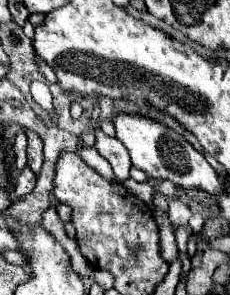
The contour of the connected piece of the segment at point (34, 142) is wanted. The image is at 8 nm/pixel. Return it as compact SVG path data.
M26 129L26 135L28 135L28 167L38 175L40 169L42 169L42 163L44 163L44 157L42 157L42 141L38 137L38 133L34 131L28 131Z

